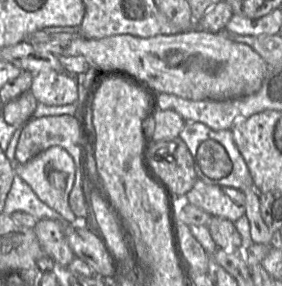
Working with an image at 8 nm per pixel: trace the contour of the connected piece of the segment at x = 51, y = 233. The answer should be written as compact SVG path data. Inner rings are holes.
M38 220L34 231L45 253L55 262L68 267L76 257L64 235L64 224L58 220Z

